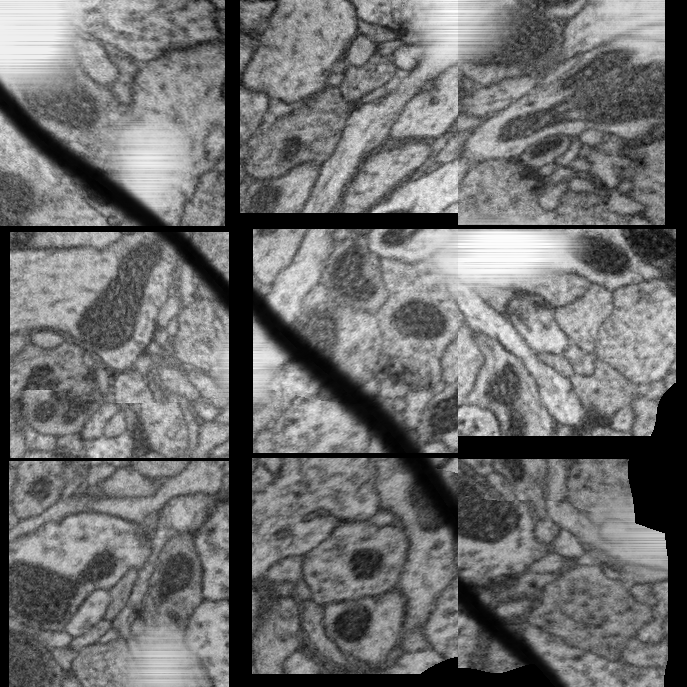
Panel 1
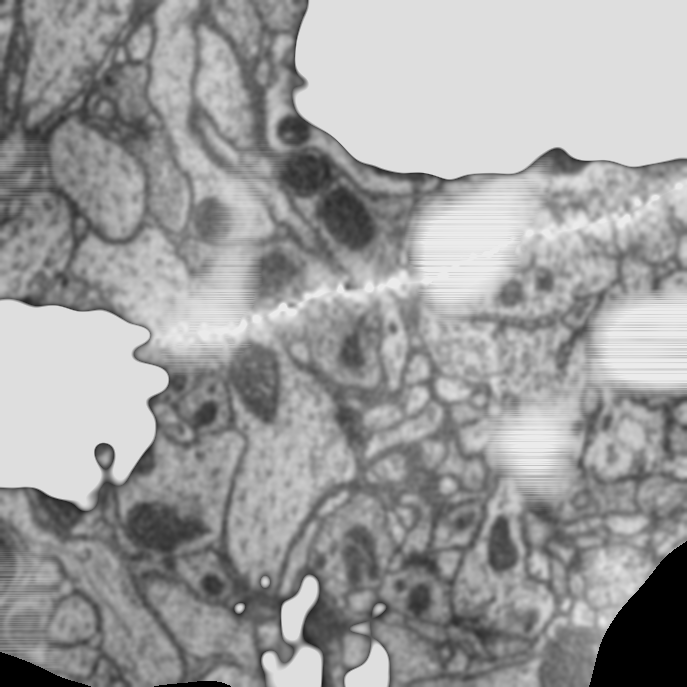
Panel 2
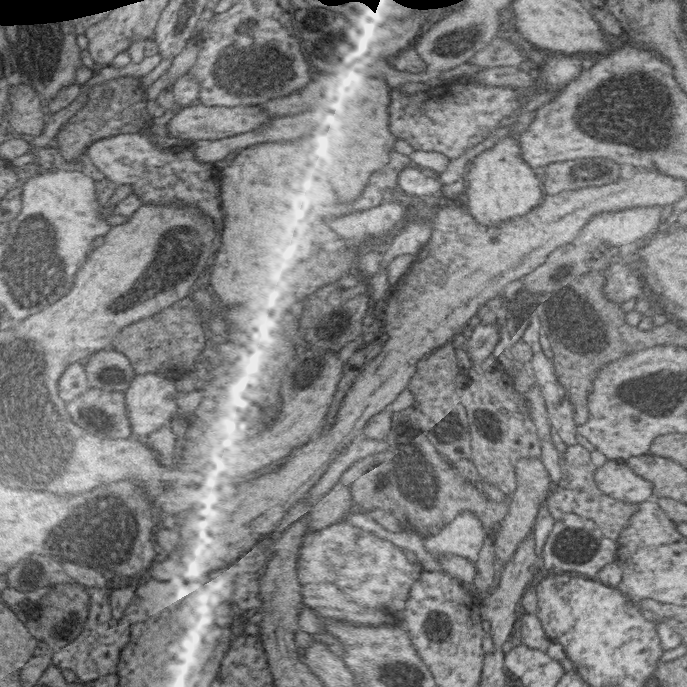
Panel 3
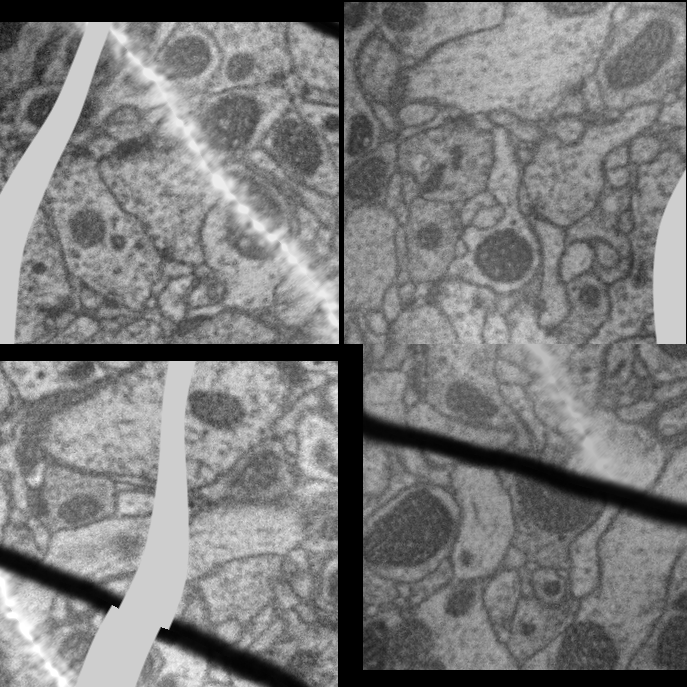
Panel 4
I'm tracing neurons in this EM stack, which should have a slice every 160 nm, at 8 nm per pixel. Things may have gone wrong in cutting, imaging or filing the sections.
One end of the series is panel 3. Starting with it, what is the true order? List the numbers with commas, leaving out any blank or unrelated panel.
3, 1, 2, 4

